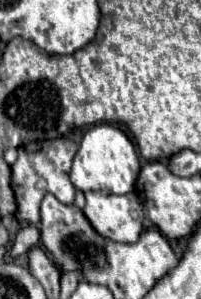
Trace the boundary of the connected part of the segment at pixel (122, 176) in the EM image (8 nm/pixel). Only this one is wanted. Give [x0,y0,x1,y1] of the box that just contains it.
[71,124,139,194]

